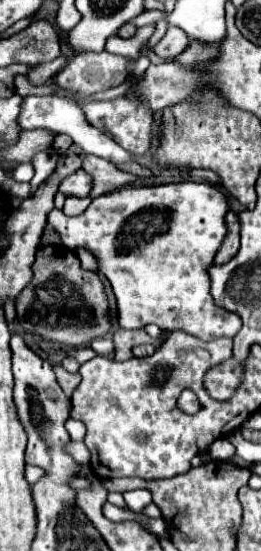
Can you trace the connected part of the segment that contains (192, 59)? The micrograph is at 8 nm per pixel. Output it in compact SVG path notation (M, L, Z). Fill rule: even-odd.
M191 41L191 45L177 57L181 65L191 65L191 63L203 63L209 59L215 59L219 51L219 45L203 45L199 41Z

